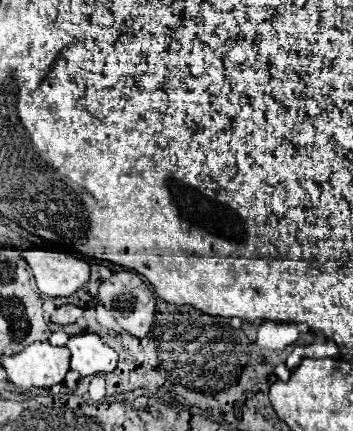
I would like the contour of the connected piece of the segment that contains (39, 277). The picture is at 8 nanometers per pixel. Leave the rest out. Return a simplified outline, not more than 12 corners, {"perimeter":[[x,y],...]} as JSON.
{"perimeter":[[27,249],[37,287],[49,297],[79,291],[91,275],[85,259]]}

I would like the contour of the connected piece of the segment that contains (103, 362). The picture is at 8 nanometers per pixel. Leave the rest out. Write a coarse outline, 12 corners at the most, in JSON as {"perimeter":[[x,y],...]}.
{"perimeter":[[97,333],[73,335],[71,369],[109,373],[119,355]]}

